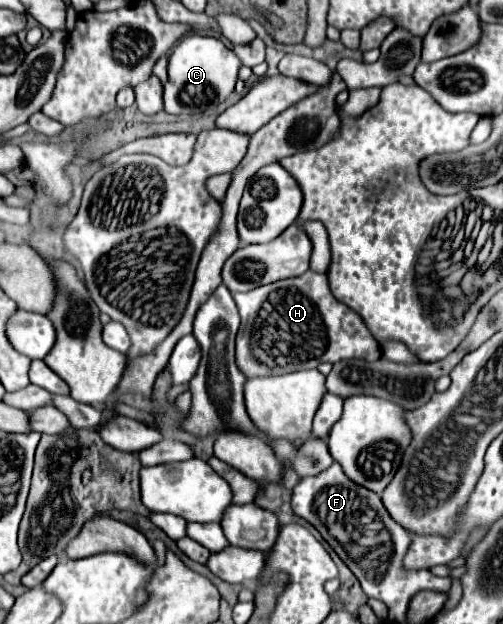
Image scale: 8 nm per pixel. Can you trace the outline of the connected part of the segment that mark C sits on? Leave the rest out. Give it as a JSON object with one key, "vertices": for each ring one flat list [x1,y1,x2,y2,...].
{"vertices":[[187,34,169,56,169,80,165,84,165,112,169,114,201,114,221,104,235,88,241,60,221,40,213,36]]}

